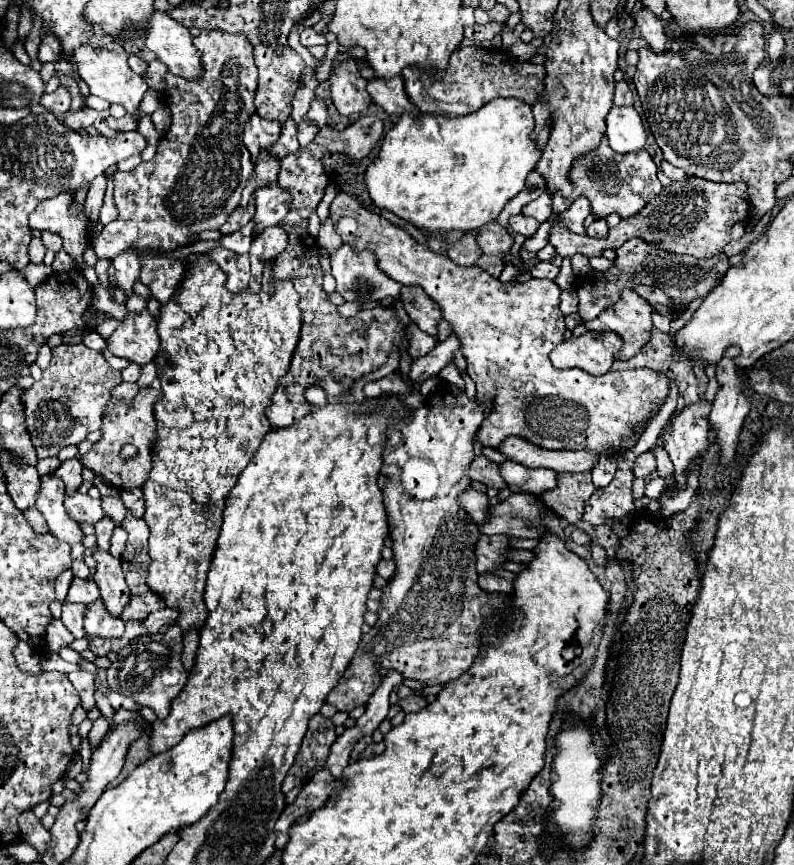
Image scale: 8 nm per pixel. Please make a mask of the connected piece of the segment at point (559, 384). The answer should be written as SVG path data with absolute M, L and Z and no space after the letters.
M340 192L332 204L330 204L330 220L334 222L334 230L340 234L342 242L344 244L350 244L350 248L354 248L354 252L362 252L362 250L370 250L374 252L374 258L378 260L378 268L382 268L382 272L386 276L390 276L392 280L404 284L404 286L420 286L432 300L436 300L442 308L442 316L452 324L452 330L458 334L460 342L462 342L462 354L466 356L466 362L468 362L468 376L476 382L476 390L478 390L478 400L484 402L484 398L492 398L492 408L490 408L490 414L486 416L486 420L482 422L482 428L478 430L478 440L482 446L498 446L502 440L506 440L508 436L522 436L524 440L528 440L530 444L534 446L540 446L540 448L546 448L546 450L592 450L596 454L616 454L622 450L622 442L628 440L628 438L640 438L640 434L636 432L636 426L638 424L646 424L650 418L652 418L652 412L654 410L660 410L662 404L666 402L668 394L670 394L670 384L668 384L668 378L660 372L654 372L654 370L648 370L648 368L642 368L642 370L622 370L622 372L606 372L602 376L592 376L588 372L582 372L582 370L576 370L576 368L570 368L570 370L556 370L552 364L550 364L550 352L562 344L564 340L564 332L566 332L566 326L564 326L564 314L560 312L558 304L560 304L560 288L552 282L552 280L538 280L538 278L532 278L528 282L518 282L518 284L500 284L498 278L492 278L488 272L484 272L482 268L478 266L458 266L454 264L448 256L442 256L442 254L434 254L432 250L420 246L406 230L390 224L386 218L374 214L374 212L368 212L362 204L358 204L350 194L344 194Z

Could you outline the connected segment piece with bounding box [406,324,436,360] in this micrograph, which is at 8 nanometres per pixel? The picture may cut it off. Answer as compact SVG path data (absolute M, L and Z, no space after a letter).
M408 324L406 332L412 336L412 340L410 340L410 356L412 356L412 360L416 360L416 358L424 356L426 352L434 350L436 340L430 334L422 332L416 324Z

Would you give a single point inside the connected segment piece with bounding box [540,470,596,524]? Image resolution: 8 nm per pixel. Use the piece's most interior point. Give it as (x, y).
(567, 501)

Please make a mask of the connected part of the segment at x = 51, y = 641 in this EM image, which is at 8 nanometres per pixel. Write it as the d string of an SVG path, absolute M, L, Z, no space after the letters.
M54 618L54 620L52 620L52 624L48 626L46 642L48 642L50 652L58 652L60 648L64 648L64 646L72 644L72 642L74 642L74 636L66 630L66 626L62 624L62 620Z

